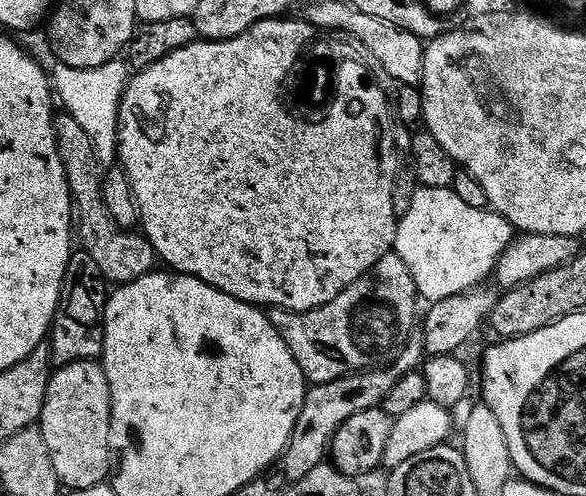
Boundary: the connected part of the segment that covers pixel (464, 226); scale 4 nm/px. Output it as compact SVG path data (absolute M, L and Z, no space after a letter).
M416 187L409 214L398 217L394 255L409 266L413 282L424 301L453 298L480 287L494 273L504 250L511 245L513 229L494 210L465 206L450 188Z

